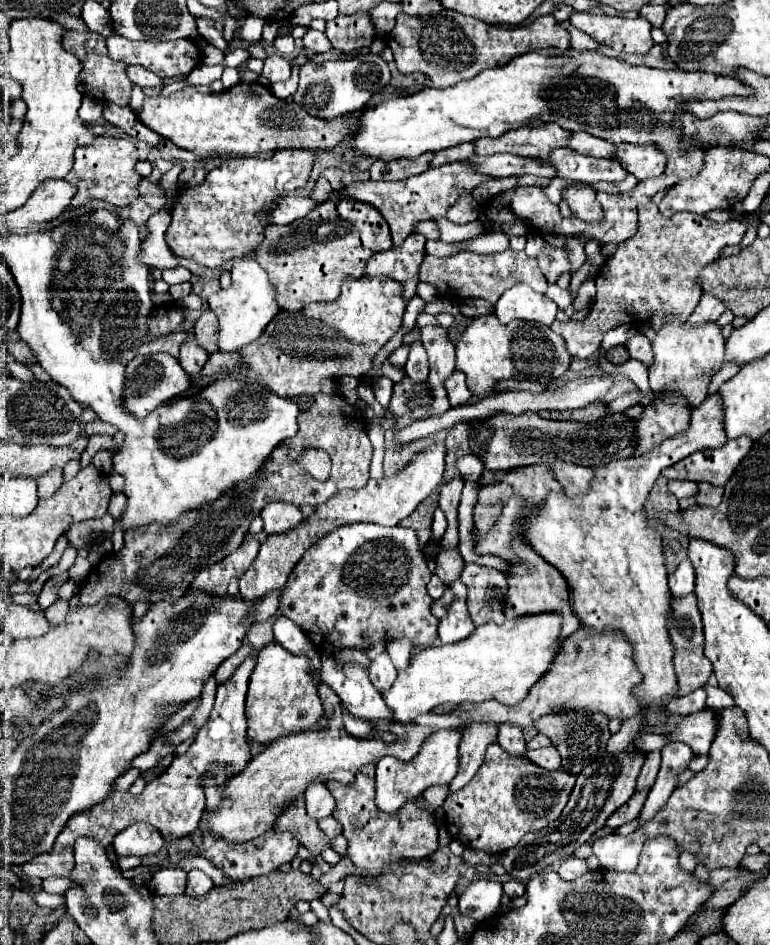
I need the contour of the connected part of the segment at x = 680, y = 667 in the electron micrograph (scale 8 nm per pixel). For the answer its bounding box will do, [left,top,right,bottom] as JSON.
[674,648,712,694]

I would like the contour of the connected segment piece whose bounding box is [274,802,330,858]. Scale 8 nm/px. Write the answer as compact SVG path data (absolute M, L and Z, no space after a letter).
M296 802L294 806L286 808L274 822L278 832L292 832L302 846L308 848L310 858L318 858L326 848L330 848L330 838L318 828L318 822L312 822L306 814L306 804Z

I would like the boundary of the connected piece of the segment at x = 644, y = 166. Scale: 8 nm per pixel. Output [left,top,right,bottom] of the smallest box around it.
[616,146,666,180]

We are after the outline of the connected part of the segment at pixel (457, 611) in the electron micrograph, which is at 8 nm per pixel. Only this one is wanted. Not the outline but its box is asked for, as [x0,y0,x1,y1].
[438,580,474,644]

